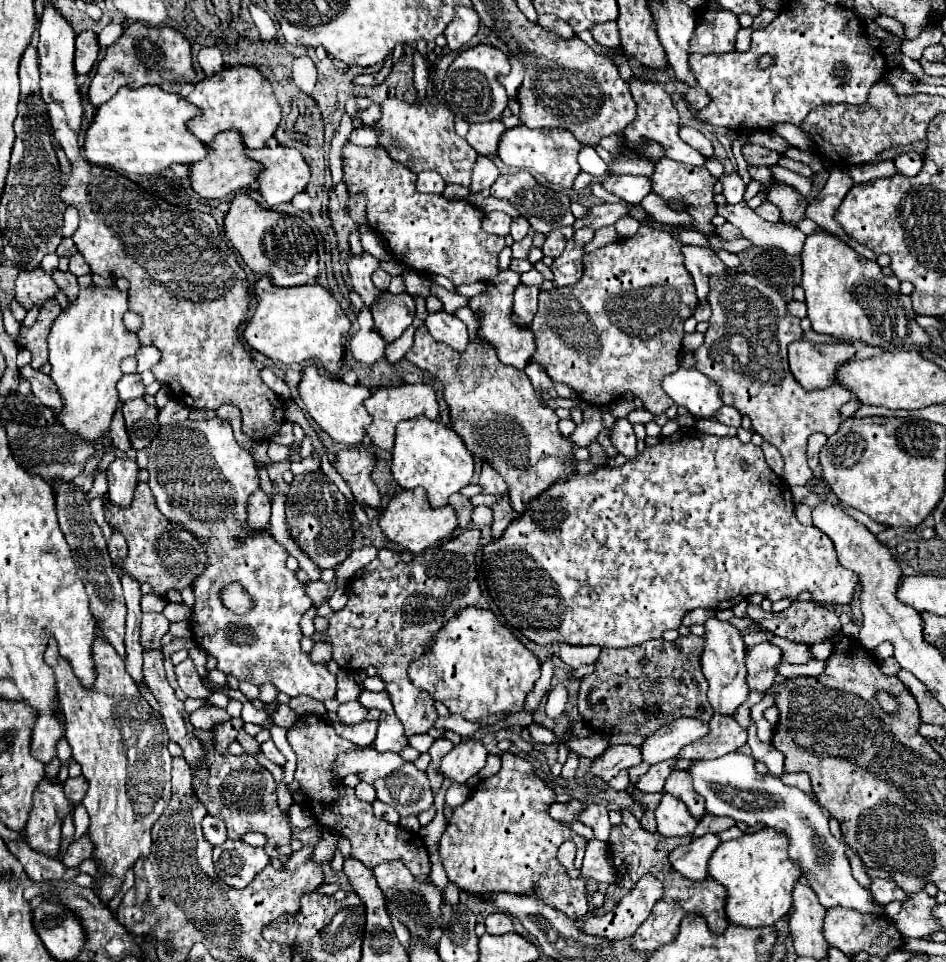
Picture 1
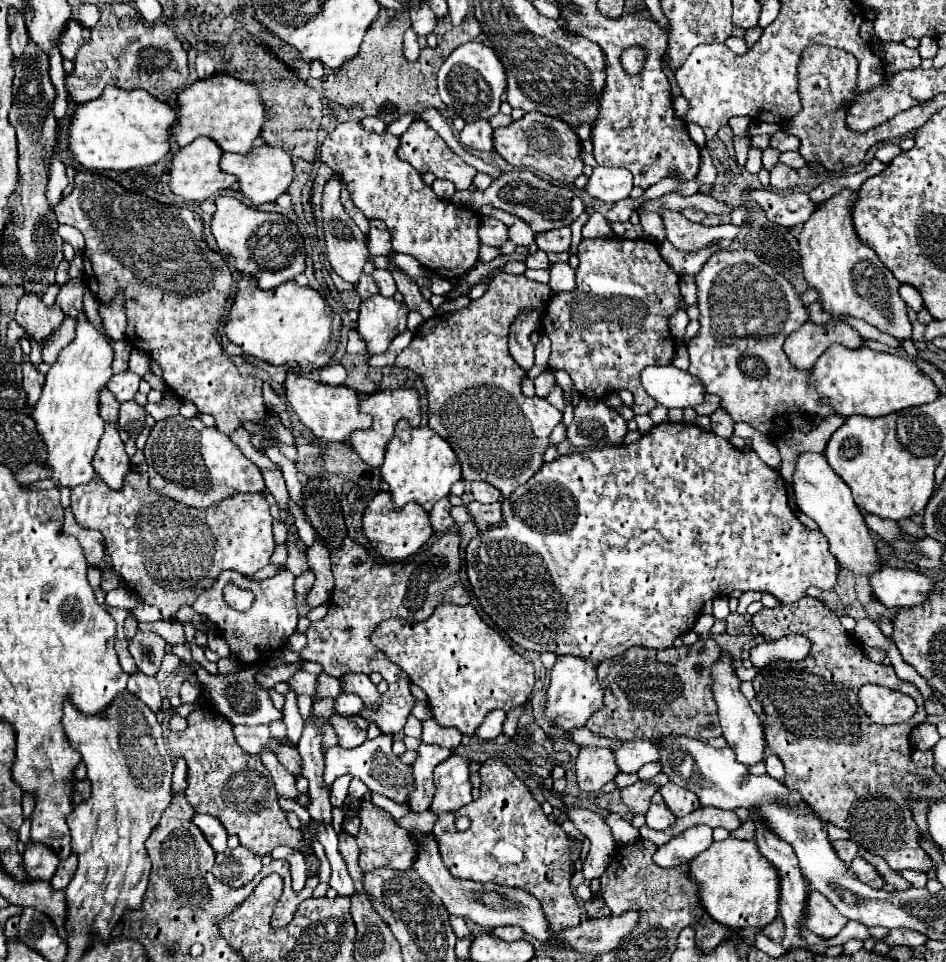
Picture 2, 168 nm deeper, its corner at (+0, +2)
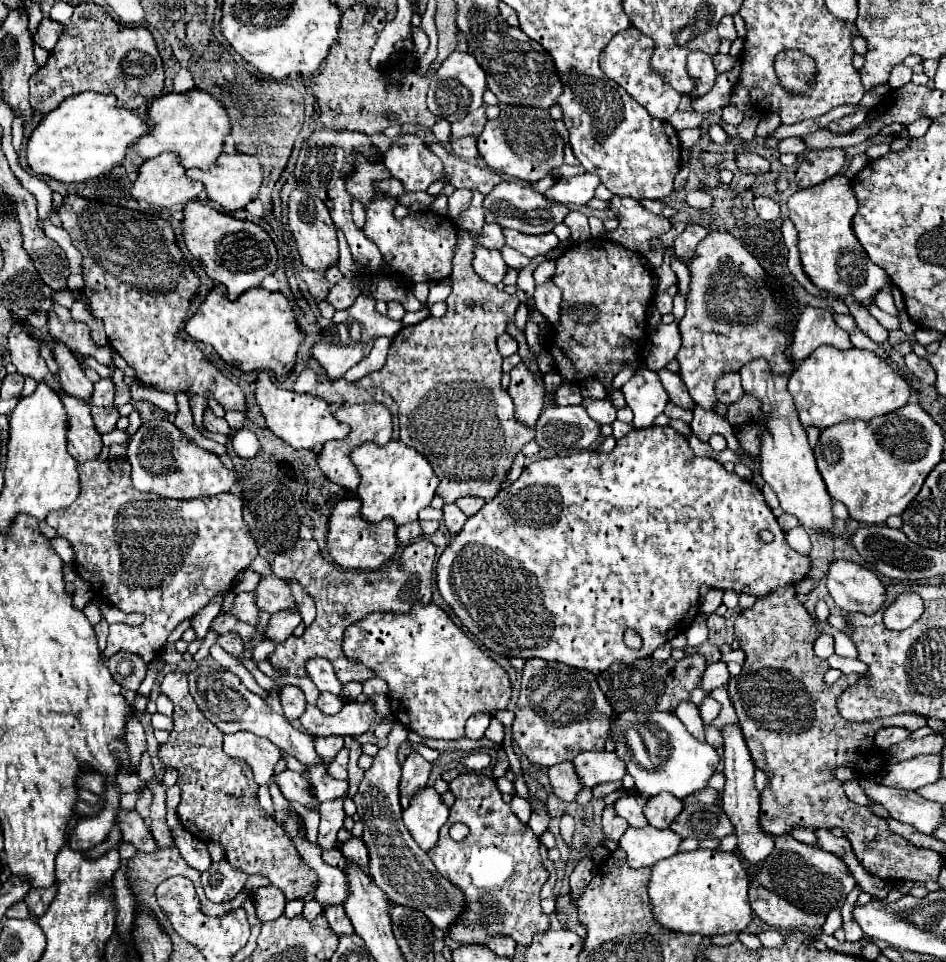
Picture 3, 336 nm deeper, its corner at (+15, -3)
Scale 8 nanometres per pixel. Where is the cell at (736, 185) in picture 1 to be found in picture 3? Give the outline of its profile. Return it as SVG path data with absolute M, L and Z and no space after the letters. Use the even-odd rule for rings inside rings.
M756 197L754 199L754 209L756 213L766 219L766 221L774 221L778 219L778 213L780 213L780 207L776 201L772 201L770 197Z

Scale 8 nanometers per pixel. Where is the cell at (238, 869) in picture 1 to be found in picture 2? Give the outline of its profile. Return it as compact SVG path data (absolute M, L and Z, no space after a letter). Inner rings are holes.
M237 846L235 850L225 850L217 854L213 876L231 888L241 888L249 884L255 874L261 870L261 856L251 854L245 846Z

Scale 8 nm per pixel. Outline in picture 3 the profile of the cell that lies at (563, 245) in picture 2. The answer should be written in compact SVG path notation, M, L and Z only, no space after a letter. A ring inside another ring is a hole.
M504 229L504 237L506 237L506 245L516 249L518 253L526 255L526 257L536 257L536 255L544 255L552 249L558 247L558 237L554 233L544 233L544 235L524 235L512 229Z

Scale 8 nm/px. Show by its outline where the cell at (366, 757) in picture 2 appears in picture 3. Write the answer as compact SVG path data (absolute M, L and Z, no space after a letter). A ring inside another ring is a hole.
M198 667L192 673L188 673L188 681L190 681L190 693L192 693L196 705L222 733L250 731L250 733L270 739L274 745L278 745L282 751L292 753L304 765L320 763L320 759L314 751L314 739L308 733L294 729L282 715L274 713L272 707L260 695L254 695L252 691L248 691L234 673L218 671L212 667Z

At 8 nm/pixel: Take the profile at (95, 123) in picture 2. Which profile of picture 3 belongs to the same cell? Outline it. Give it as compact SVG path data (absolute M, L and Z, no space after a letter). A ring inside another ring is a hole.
M78 93L78 95L70 95L68 99L64 99L64 103L60 103L60 107L46 113L44 119L36 125L30 139L26 141L26 161L34 175L46 175L46 177L62 181L62 183L80 183L80 181L92 179L100 173L112 171L112 167L116 167L118 163L124 161L128 147L146 133L148 133L148 125L134 111L116 107L114 95Z

